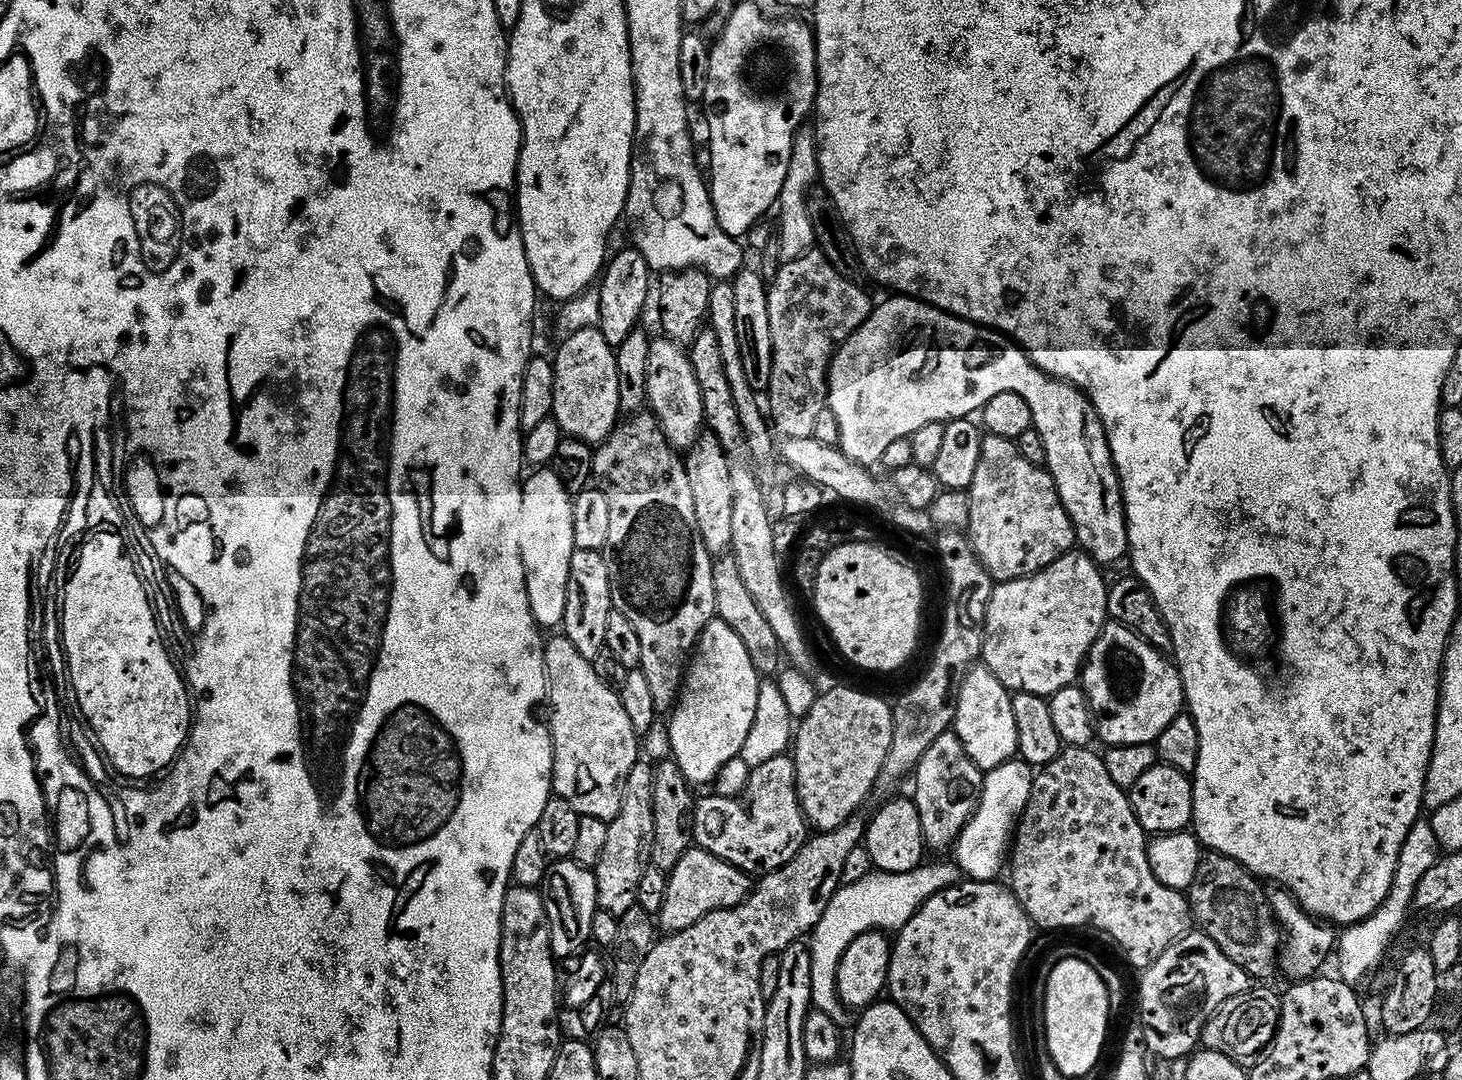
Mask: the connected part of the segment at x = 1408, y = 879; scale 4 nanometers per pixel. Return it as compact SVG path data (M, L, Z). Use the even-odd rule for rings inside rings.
M1421 818L1406 834L1406 842L1402 846L1402 854L1398 858L1398 870L1394 874L1394 882L1390 886L1390 894L1380 904L1379 910L1370 918L1366 918L1357 924L1347 925L1340 936L1340 945L1336 948L1336 960L1340 963L1339 979L1346 984L1360 986L1371 972L1380 968L1388 947L1396 940L1396 935L1404 928L1408 920L1408 911L1411 913L1416 898L1416 888L1430 874L1430 870L1436 864L1442 849L1438 838L1434 834L1431 823Z

